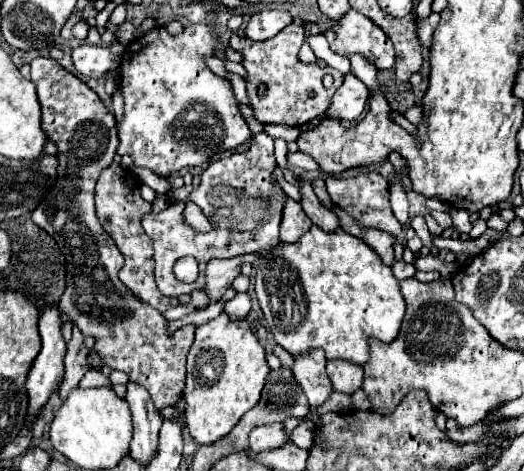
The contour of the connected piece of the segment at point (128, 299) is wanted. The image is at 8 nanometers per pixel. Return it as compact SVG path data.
M37 56L31 60L31 82L37 86L37 96L43 110L43 130L49 136L49 140L57 142L59 146L59 170L57 170L57 182L51 188L51 192L45 196L45 200L31 212L33 222L43 228L49 236L55 238L61 252L65 254L67 264L67 288L59 300L59 312L63 312L85 336L95 338L95 352L105 360L105 364L111 370L121 370L129 376L129 382L139 384L147 388L147 392L153 398L155 410L163 410L167 406L175 406L185 388L185 358L189 354L189 348L195 340L195 326L187 324L181 326L177 332L169 334L167 326L169 322L161 312L157 312L151 306L141 304L127 288L123 288L121 280L117 278L117 272L123 266L123 256L117 250L115 242L105 234L103 226L97 220L95 214L95 184L103 168L113 162L113 156L117 152L117 126L113 114L105 108L101 98L77 76L67 72L63 66L59 66L53 58Z

